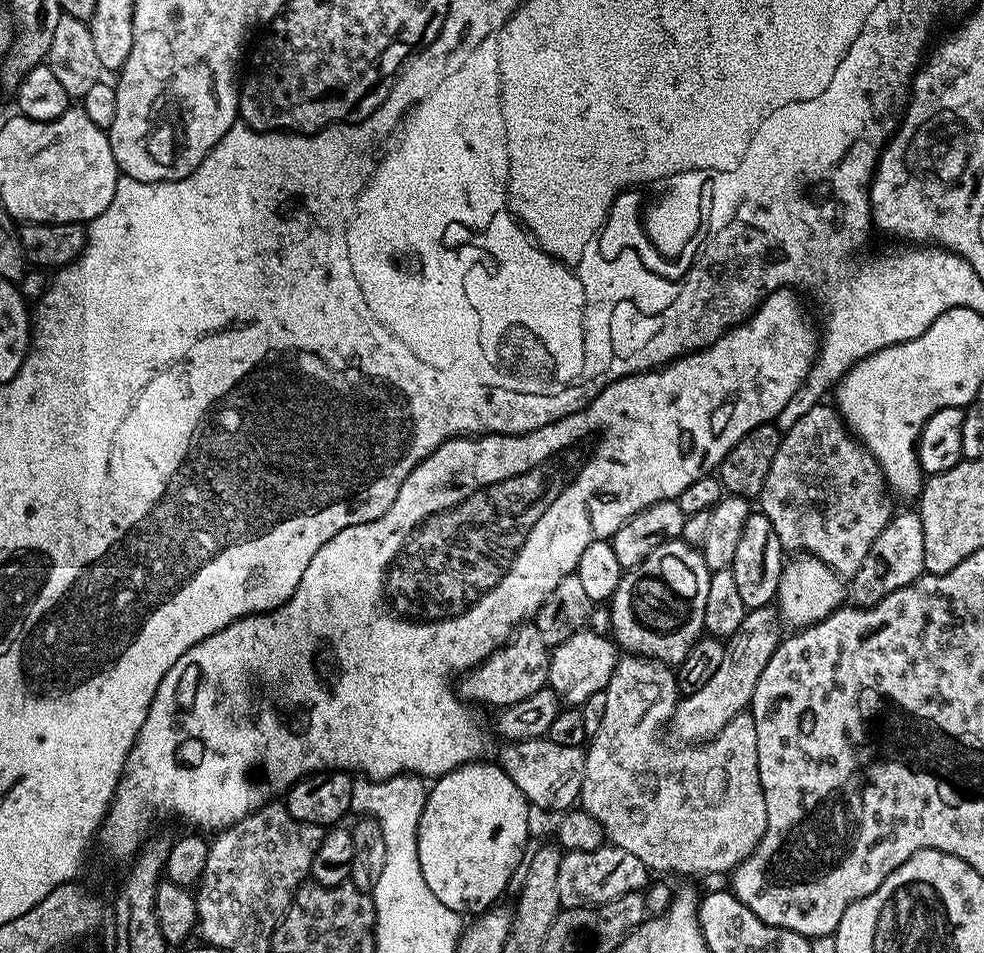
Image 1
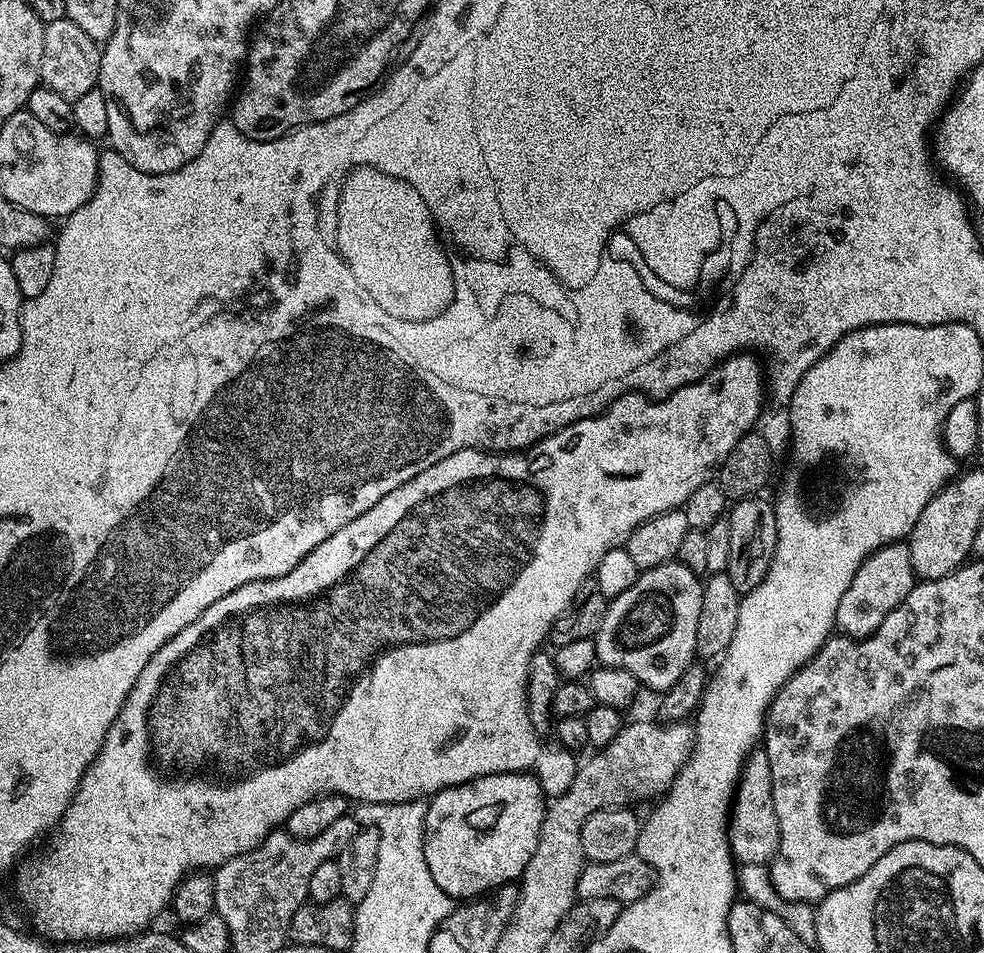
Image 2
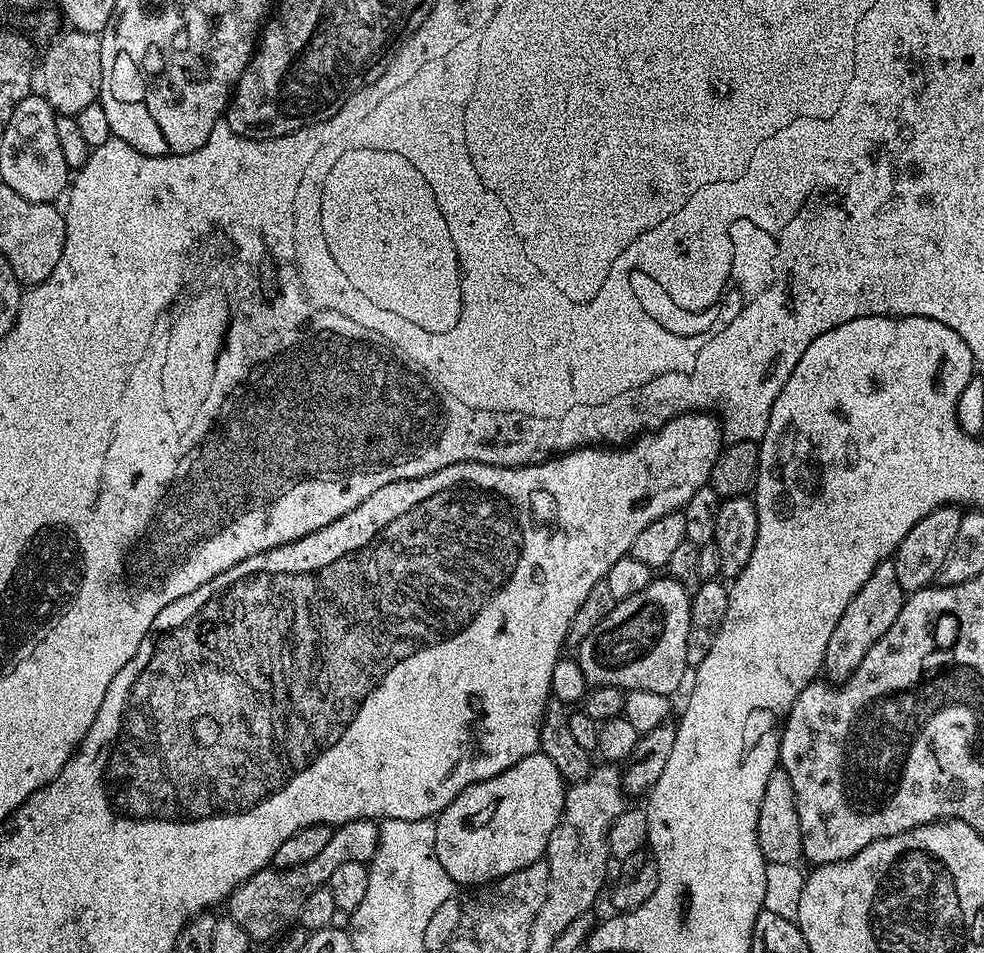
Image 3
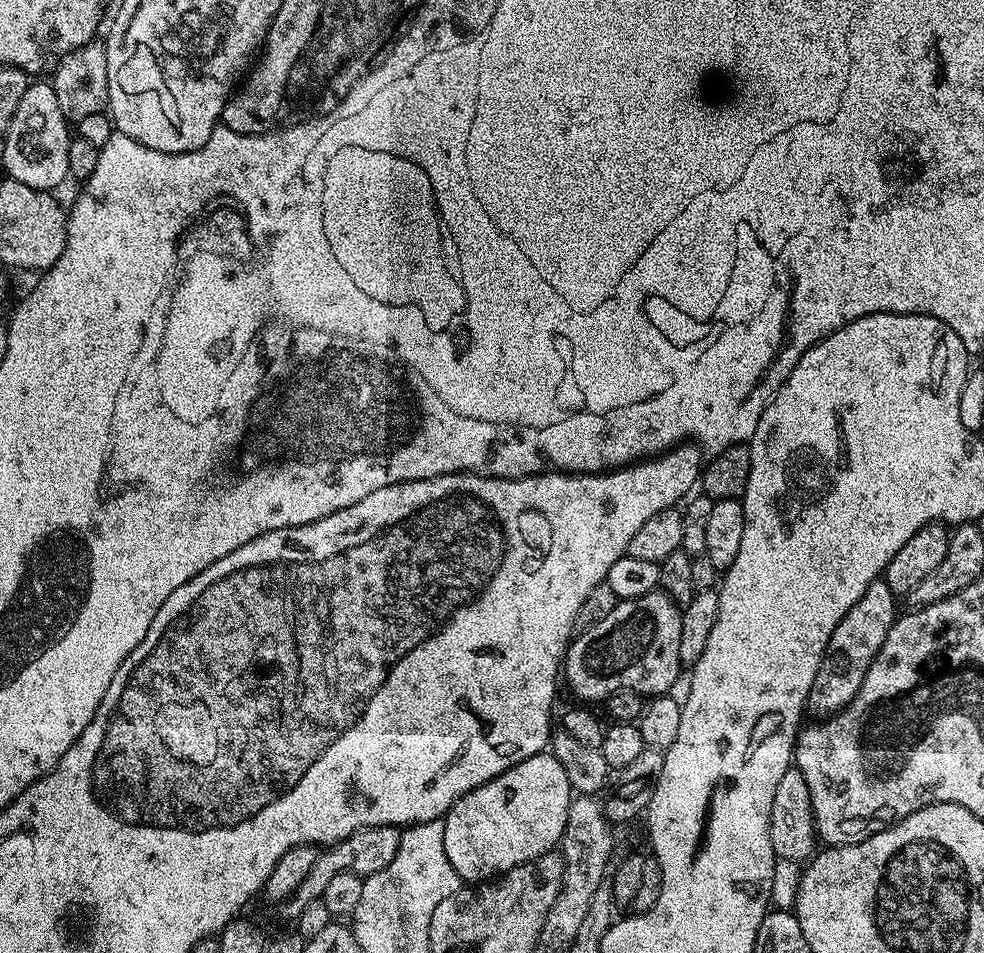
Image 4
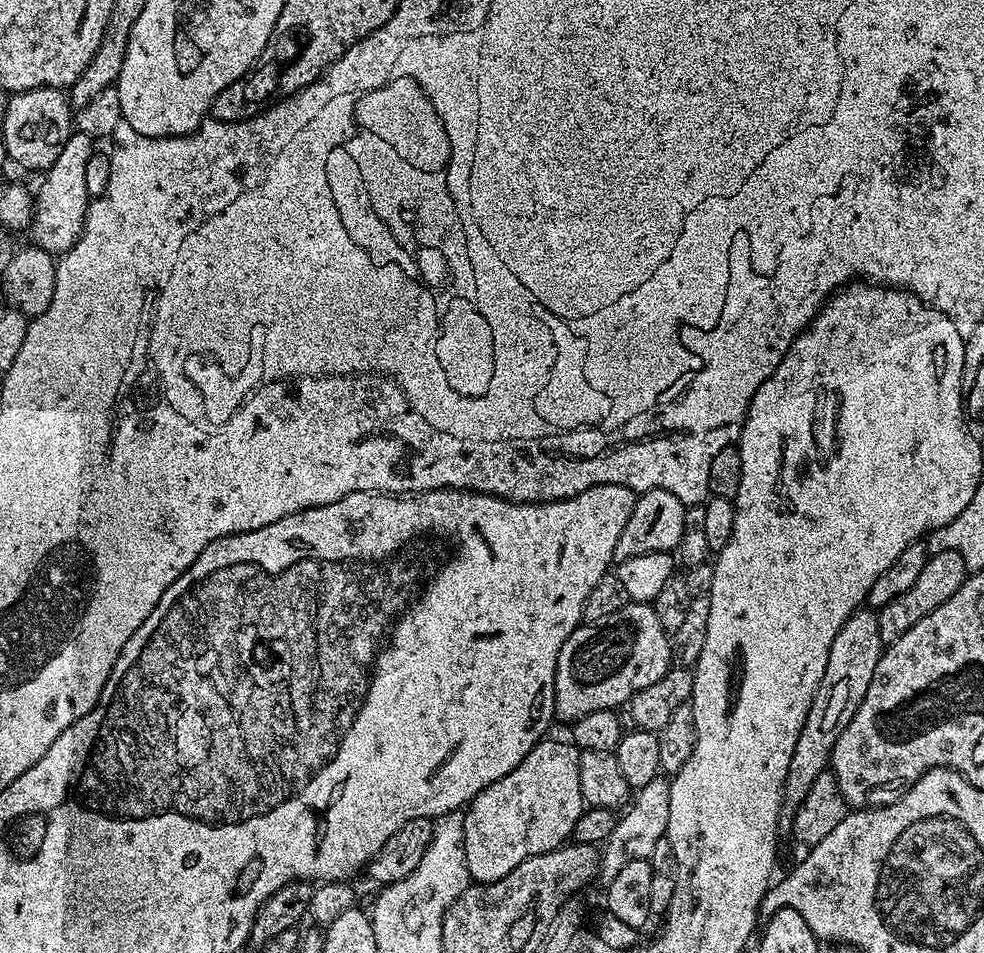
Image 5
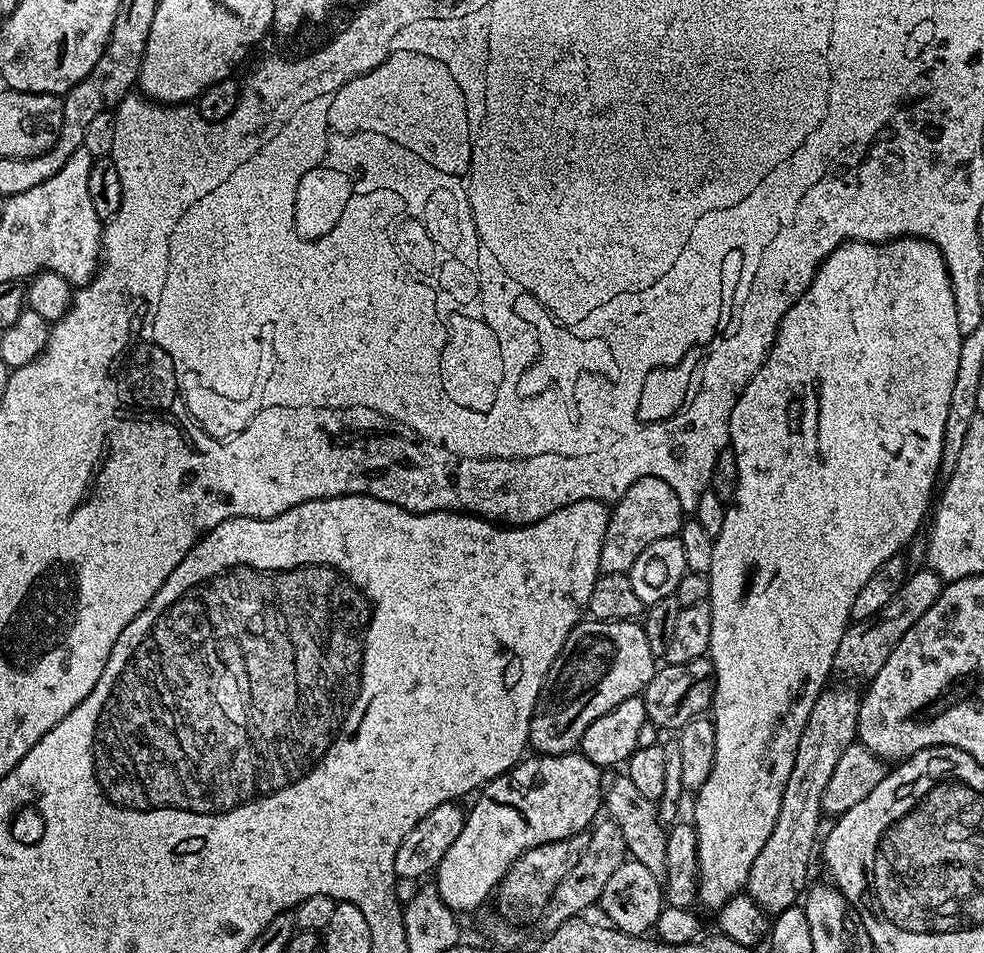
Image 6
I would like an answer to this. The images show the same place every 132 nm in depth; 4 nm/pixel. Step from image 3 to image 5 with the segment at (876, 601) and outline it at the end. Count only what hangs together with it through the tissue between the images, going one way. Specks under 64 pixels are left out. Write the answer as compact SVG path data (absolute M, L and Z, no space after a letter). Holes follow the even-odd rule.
M875 611L853 612L842 630L838 630L830 646L830 658L826 658L826 674L822 674L822 682L806 714L802 734L798 734L794 754L790 757L790 770L784 783L784 802L789 809L796 809L804 801L806 794L810 794L810 786L814 786L814 778L829 767L834 742L838 742L842 730L850 726L850 718L854 718L862 698L866 698L866 690L870 690L874 670L885 647L880 636L880 618Z

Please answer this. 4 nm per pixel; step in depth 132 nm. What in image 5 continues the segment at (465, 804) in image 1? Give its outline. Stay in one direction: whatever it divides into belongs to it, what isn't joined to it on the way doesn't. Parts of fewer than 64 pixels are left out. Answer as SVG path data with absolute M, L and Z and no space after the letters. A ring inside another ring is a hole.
M545 738L536 744L510 774L482 789L464 812L464 849L469 877L481 885L506 878L526 858L553 852L571 837L578 818L586 811L582 782L578 782L578 758L581 751L571 742Z

